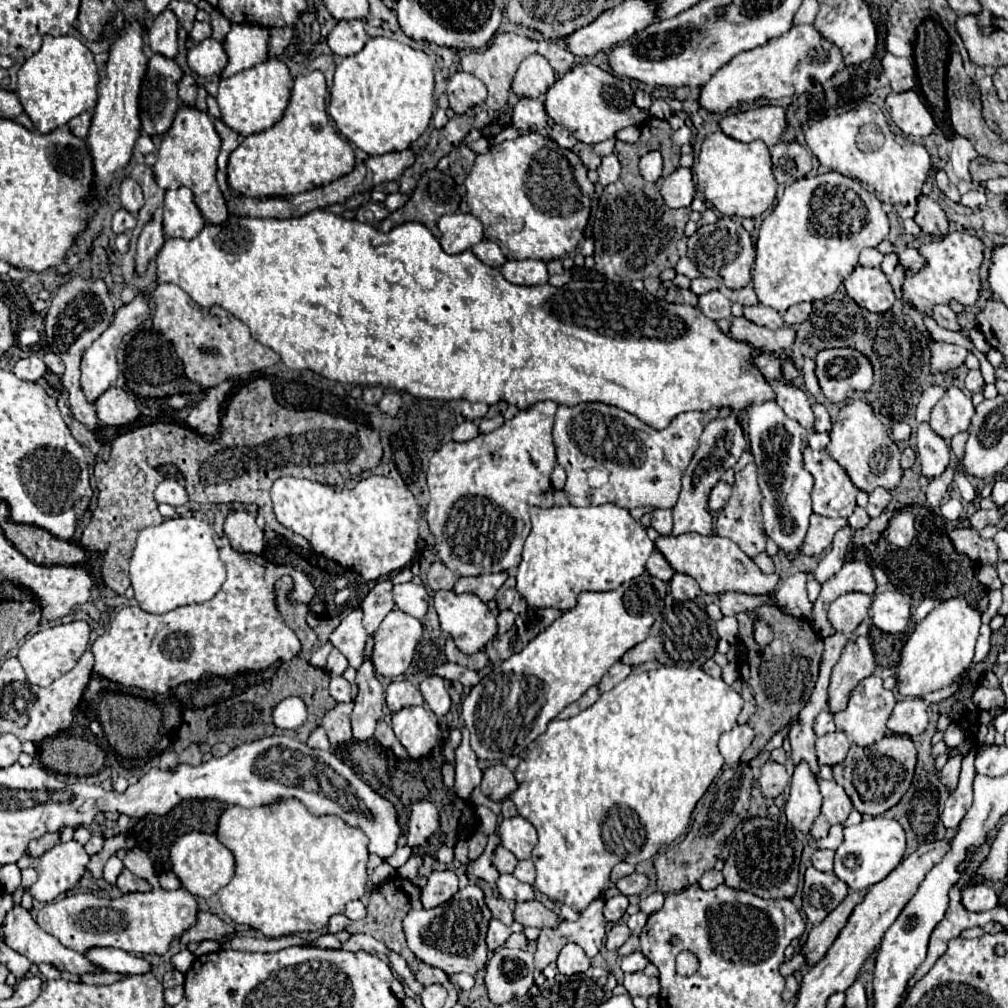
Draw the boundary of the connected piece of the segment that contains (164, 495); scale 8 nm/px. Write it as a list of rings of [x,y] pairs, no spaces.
[[[166,477],[165,481],[161,481],[155,489],[155,501],[157,503],[169,503],[173,507],[185,505],[187,503],[187,491],[184,484],[176,479]]]

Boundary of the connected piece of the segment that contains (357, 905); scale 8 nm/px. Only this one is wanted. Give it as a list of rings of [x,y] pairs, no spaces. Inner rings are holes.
[[[349,901],[347,909],[345,909],[345,915],[353,921],[359,921],[365,917],[365,905],[361,901]]]

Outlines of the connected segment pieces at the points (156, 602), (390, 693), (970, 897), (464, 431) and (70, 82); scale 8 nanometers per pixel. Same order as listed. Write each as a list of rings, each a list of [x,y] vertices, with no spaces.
[[[195,511],[187,519],[185,517],[165,519],[161,525],[147,527],[139,533],[129,565],[129,577],[131,577],[131,587],[135,589],[135,601],[143,611],[159,615],[181,605],[205,603],[221,589],[225,581],[225,563],[221,561],[219,547],[213,543],[213,533],[222,533],[217,534],[219,537],[227,536],[223,531],[213,531],[214,527],[203,520],[203,516],[205,515],[201,515],[201,512]]]
[[[393,681],[387,687],[387,705],[391,711],[399,711],[403,707],[411,707],[411,705],[423,705],[425,699],[419,691],[419,687],[415,687],[409,681]]]
[[[989,881],[975,883],[963,889],[963,905],[969,911],[987,911],[997,907],[997,903],[999,903],[997,893]]]
[[[463,421],[453,429],[453,441],[469,441],[479,435],[479,429],[473,421]]]
[[[45,35],[41,49],[33,53],[19,69],[17,95],[33,125],[41,133],[51,133],[67,125],[73,117],[81,115],[83,111],[91,111],[95,107],[97,81],[99,73],[93,61],[93,53],[77,37]]]

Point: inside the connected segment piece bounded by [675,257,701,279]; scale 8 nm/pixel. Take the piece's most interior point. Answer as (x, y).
(684, 266)

